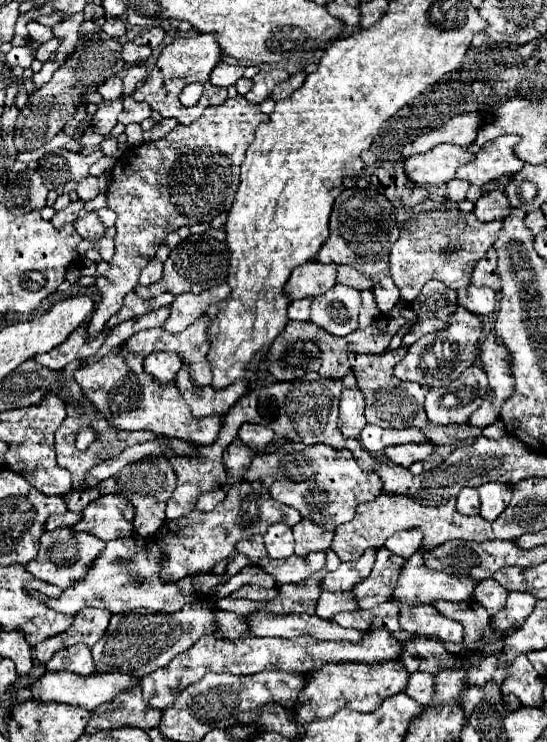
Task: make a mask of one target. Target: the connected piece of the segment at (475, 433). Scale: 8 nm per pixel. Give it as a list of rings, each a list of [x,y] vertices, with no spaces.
[[[401,347],[401,349],[389,351],[389,353],[379,353],[379,355],[351,355],[349,357],[349,365],[357,379],[357,385],[367,399],[367,407],[365,407],[367,421],[373,425],[385,427],[385,429],[417,427],[435,445],[451,445],[455,441],[471,441],[475,437],[479,437],[481,429],[473,427],[469,423],[465,423],[465,425],[435,425],[427,419],[425,409],[423,409],[427,387],[423,387],[419,383],[399,381],[393,377],[393,365],[399,363],[405,357],[405,353],[407,353],[407,349]]]

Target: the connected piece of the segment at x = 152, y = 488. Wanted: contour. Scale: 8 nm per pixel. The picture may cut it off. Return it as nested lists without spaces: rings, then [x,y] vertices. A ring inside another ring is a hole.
[[[163,455],[159,457],[159,461],[147,461],[149,457],[143,457],[143,459],[145,459],[143,467],[141,467],[141,463],[135,463],[131,467],[121,469],[117,477],[111,477],[111,479],[103,481],[101,485],[93,487],[93,489],[67,493],[65,495],[67,509],[69,511],[83,511],[97,497],[107,495],[107,493],[119,493],[119,495],[125,495],[135,505],[135,513],[137,513],[135,533],[141,535],[141,537],[153,537],[157,533],[157,529],[165,523],[165,505],[167,505],[167,499],[171,497],[171,493],[175,489],[175,473],[169,465],[169,459],[163,457]]]

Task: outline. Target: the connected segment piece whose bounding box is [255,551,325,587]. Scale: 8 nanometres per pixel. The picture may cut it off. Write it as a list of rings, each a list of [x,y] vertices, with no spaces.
[[[309,553],[307,557],[297,557],[291,555],[285,561],[275,561],[271,557],[263,557],[263,561],[255,563],[257,567],[261,567],[263,571],[267,571],[269,575],[275,577],[277,587],[285,585],[285,583],[299,583],[307,577],[311,577],[313,573],[321,571],[325,565],[325,553]]]

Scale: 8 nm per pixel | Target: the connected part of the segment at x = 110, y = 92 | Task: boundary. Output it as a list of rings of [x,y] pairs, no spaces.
[[[113,75],[107,81],[103,81],[103,85],[97,87],[97,91],[101,93],[103,99],[119,99],[121,97],[121,77]]]

